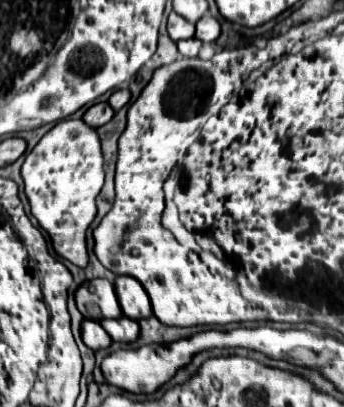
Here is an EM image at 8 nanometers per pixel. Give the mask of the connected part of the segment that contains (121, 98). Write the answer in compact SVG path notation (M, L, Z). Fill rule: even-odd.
M123 88L123 90L115 90L113 94L111 94L111 98L109 98L109 104L115 108L115 112L119 110L119 108L123 108L127 102L129 102L129 98L131 98L131 94L129 94L129 90L127 88Z

